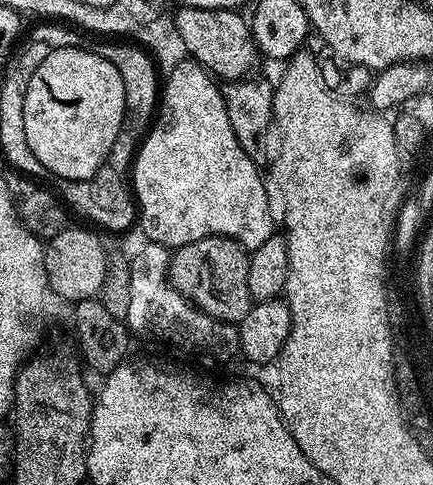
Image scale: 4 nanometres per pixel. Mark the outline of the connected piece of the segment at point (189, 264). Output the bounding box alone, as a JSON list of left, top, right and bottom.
[167,234,253,322]

